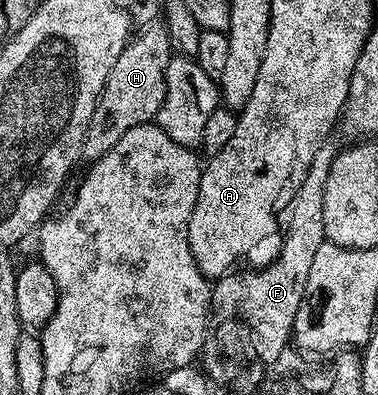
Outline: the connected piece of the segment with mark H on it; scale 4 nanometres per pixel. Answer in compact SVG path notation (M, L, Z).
M165 22L147 23L142 31L127 42L120 53L116 65L108 73L108 81L104 81L104 89L96 101L96 109L92 113L92 121L88 121L88 133L84 137L81 158L93 161L104 157L108 149L128 133L128 129L136 129L142 123L153 123L158 118L158 110L164 105L166 92L166 70L172 58L170 34Z

